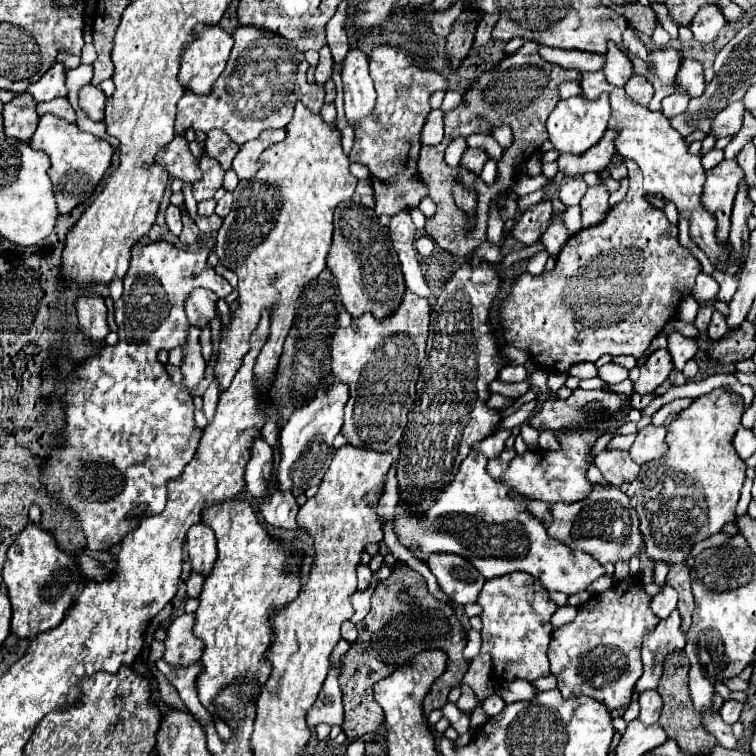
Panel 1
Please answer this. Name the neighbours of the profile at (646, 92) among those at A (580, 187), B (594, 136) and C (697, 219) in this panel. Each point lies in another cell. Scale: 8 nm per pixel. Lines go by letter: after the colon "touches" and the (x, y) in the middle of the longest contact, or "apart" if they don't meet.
A: apart
B: apart
C: touches (633, 101)

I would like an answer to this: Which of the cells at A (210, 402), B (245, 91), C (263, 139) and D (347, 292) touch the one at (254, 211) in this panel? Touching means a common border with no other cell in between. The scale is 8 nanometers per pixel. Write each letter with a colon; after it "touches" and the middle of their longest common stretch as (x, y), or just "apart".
A: touches (219, 383)
B: touches (304, 106)
C: touches (263, 153)
D: touches (333, 228)

